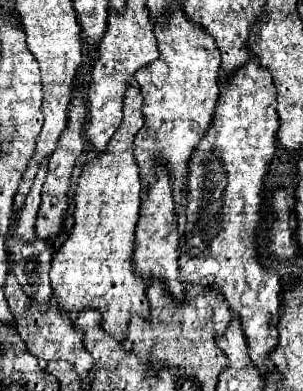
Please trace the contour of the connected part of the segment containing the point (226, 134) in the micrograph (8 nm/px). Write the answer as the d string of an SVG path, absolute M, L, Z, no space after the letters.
M251 58L243 68L237 70L235 76L223 80L221 78L221 98L219 106L215 108L215 118L211 130L195 148L195 156L189 160L189 178L187 178L187 226L185 234L181 236L181 280L199 286L217 286L229 308L235 316L241 318L243 332L249 344L249 356L253 364L261 370L273 370L269 362L269 352L275 348L277 342L277 328L275 322L279 320L279 292L281 292L281 278L277 272L261 266L257 254L257 232L261 226L261 206L263 206L263 186L269 172L269 164L275 154L275 134L279 130L277 118L277 92L273 88L271 76L263 70L255 58Z

